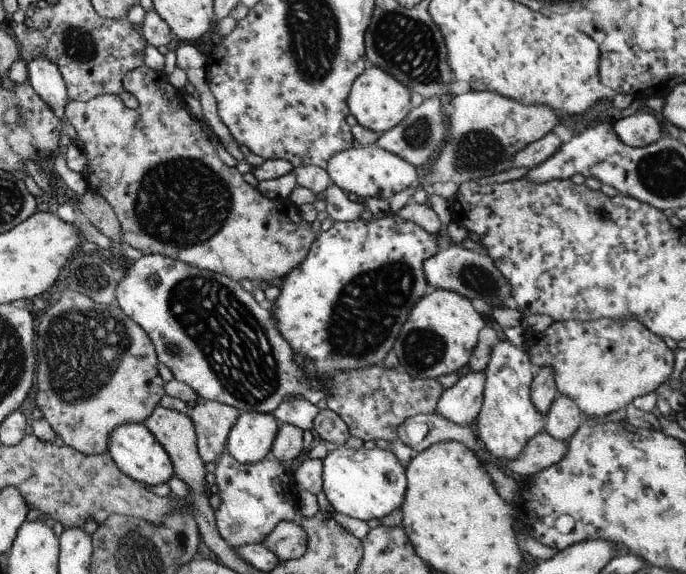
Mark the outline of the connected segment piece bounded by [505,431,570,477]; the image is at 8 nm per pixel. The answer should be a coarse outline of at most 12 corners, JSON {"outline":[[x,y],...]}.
{"outline":[[546,431],[526,442],[520,458],[506,460],[530,477],[560,462],[568,440]]}

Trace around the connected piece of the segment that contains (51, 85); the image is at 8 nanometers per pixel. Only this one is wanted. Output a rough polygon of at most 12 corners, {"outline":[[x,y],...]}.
{"outline":[[44,56],[27,62],[29,83],[64,129],[68,88]]}

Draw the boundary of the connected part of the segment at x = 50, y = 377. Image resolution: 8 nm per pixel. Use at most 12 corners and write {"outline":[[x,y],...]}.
{"outline":[[70,288],[36,328],[36,402],[106,453],[164,397],[158,352],[117,303]]}

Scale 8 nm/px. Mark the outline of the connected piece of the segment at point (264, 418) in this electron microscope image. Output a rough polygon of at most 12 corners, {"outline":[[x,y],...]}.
{"outline":[[240,413],[225,451],[264,460],[280,427],[272,413]]}

